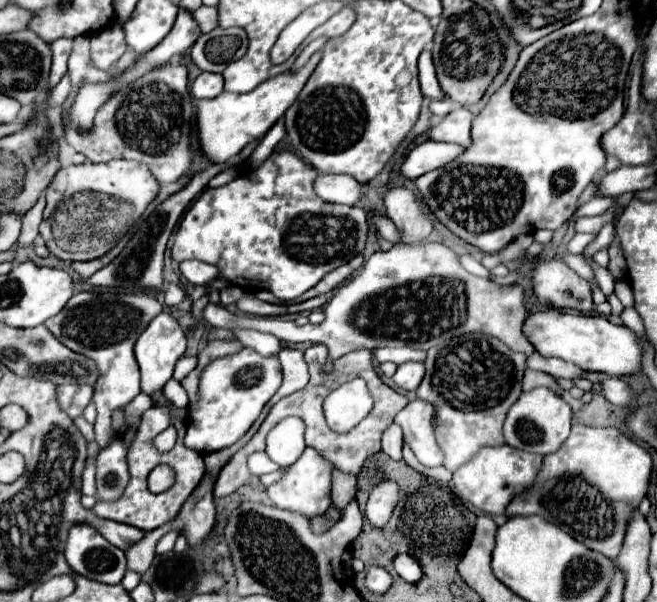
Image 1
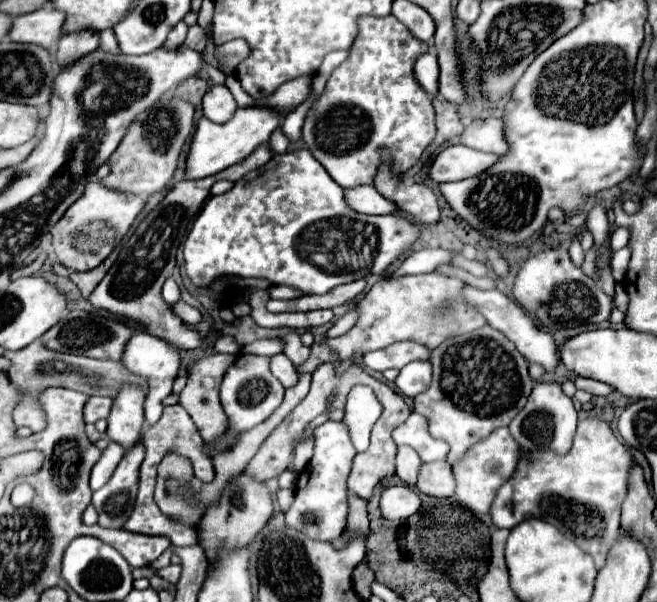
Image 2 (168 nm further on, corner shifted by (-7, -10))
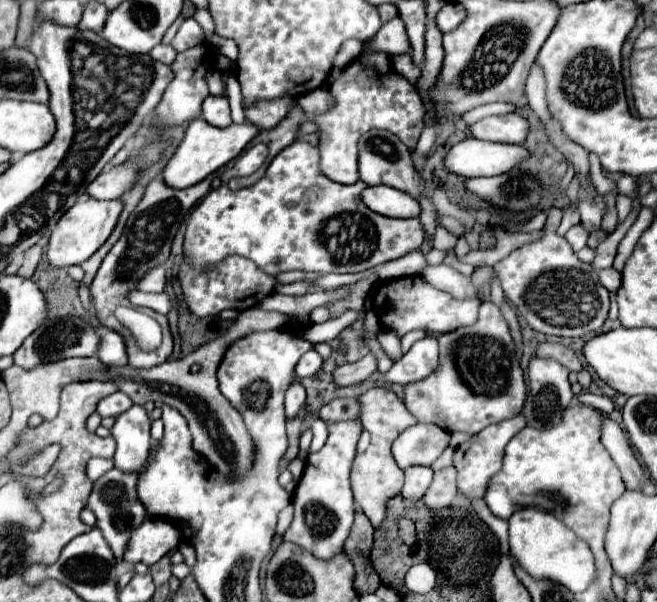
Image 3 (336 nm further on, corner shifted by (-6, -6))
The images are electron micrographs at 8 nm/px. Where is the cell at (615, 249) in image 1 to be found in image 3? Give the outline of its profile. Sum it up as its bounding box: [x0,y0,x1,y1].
[617,174,638,199]

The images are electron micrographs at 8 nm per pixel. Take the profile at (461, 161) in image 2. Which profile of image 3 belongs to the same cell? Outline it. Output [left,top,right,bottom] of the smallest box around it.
[445,137,531,177]

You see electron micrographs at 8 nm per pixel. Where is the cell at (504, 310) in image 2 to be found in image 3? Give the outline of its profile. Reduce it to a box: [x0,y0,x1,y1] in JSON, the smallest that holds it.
[419,265,479,299]

